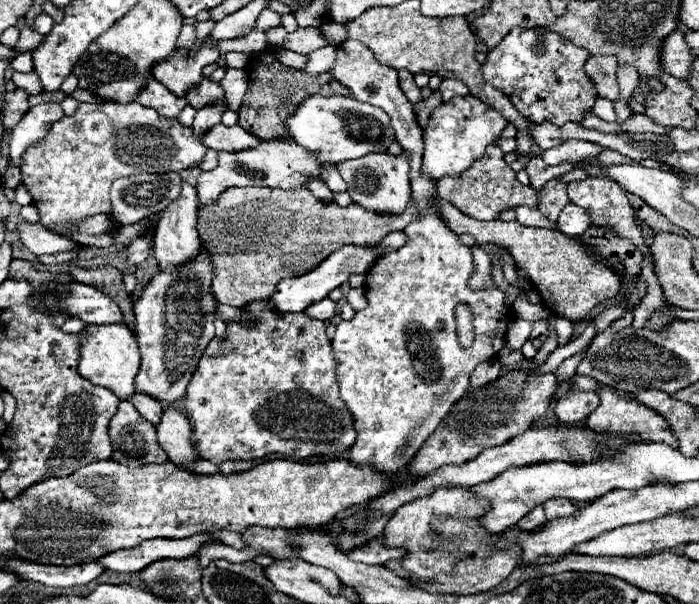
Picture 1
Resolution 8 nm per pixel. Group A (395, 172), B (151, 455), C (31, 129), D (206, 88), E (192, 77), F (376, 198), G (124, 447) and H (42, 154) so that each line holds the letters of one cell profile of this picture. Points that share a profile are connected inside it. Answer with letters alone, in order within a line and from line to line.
A F
B G
C
D
E
H

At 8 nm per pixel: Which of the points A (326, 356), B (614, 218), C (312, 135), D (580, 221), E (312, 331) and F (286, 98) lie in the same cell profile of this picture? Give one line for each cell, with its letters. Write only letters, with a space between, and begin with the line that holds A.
A E
B
C
D
F

